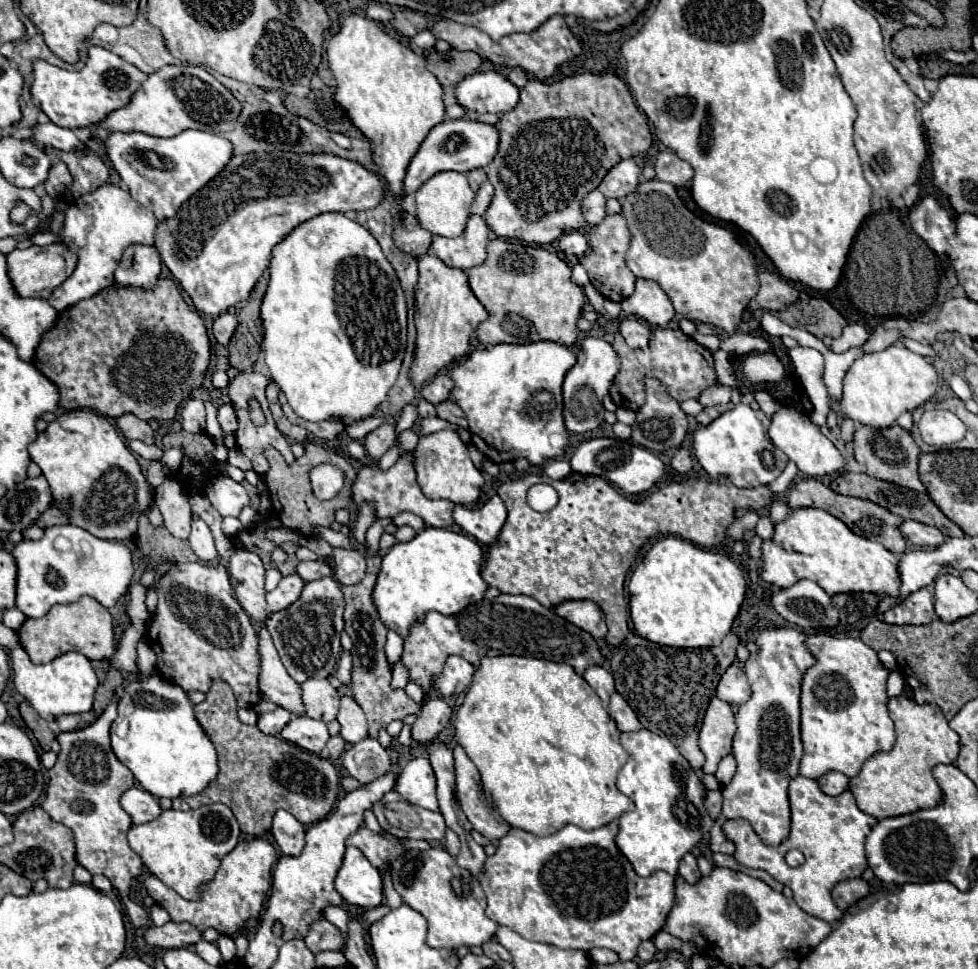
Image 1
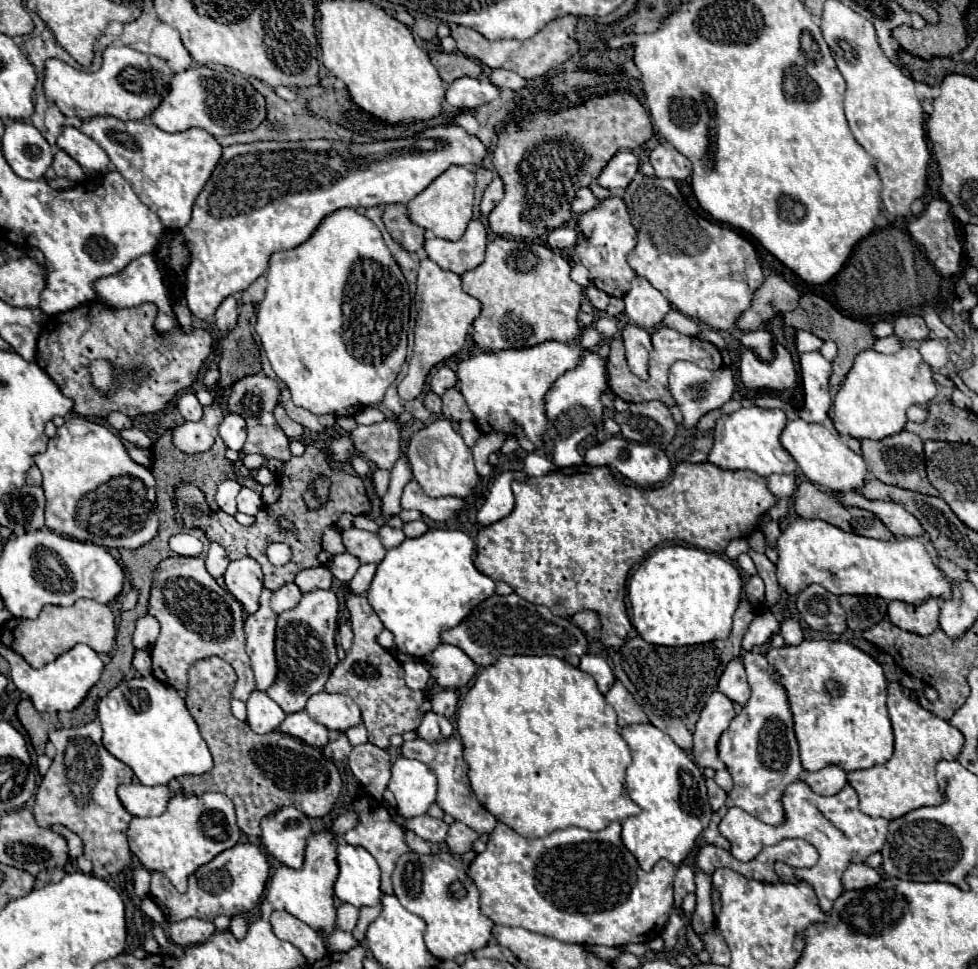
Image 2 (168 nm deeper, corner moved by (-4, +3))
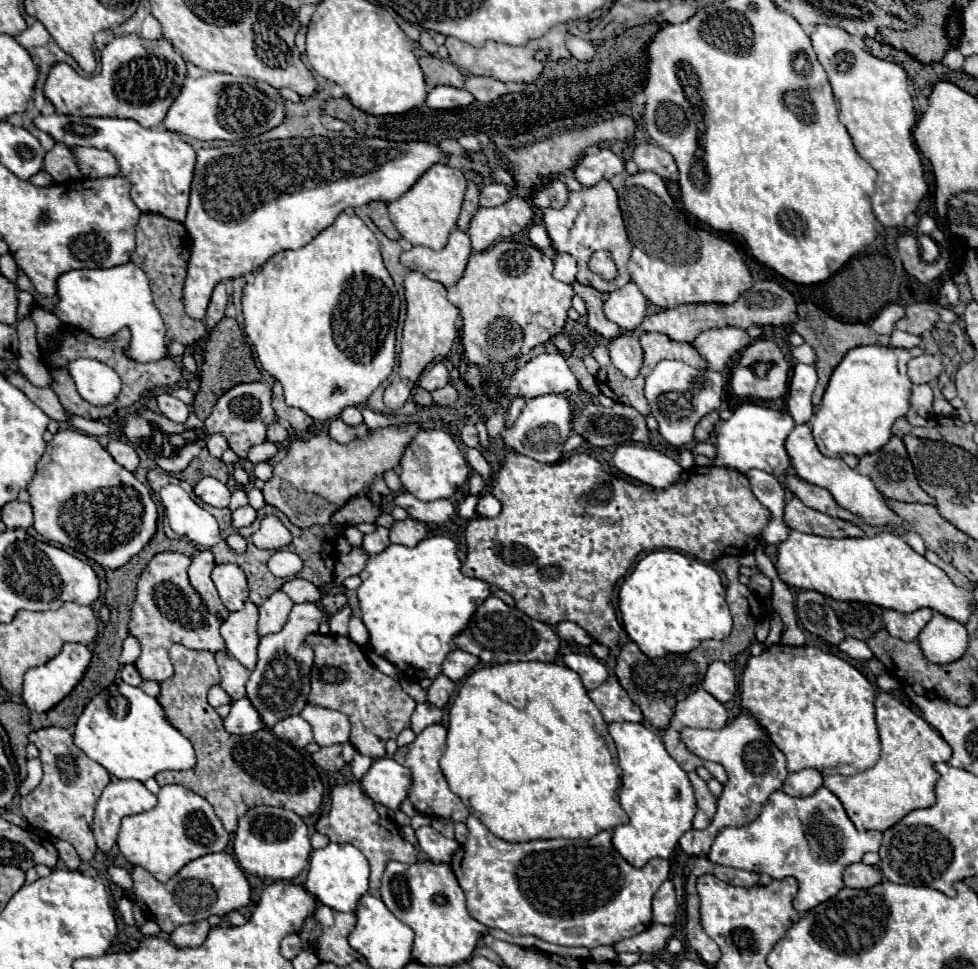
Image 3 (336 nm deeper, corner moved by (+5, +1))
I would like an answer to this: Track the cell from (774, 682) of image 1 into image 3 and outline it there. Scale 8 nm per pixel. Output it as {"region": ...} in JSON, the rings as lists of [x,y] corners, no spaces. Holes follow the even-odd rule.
{"region":[[[740,713],[730,725],[726,725],[724,729],[718,729],[718,731],[684,727],[680,731],[680,739],[690,753],[694,753],[706,761],[720,763],[728,773],[728,783],[724,785],[724,793],[718,799],[718,811],[716,811],[712,823],[702,831],[690,829],[680,837],[680,847],[686,855],[692,855],[692,857],[706,855],[714,837],[722,829],[746,825],[758,813],[758,809],[754,809],[754,807],[762,807],[764,801],[770,797],[770,793],[780,789],[780,785],[784,783],[784,777],[788,775],[786,759],[780,753],[780,749],[776,749],[768,741],[768,737],[760,729],[760,725],[746,713]]]}

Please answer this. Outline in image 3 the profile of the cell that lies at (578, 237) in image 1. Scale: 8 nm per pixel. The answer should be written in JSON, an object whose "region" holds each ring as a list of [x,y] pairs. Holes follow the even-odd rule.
{"region":[[[536,217],[534,223],[528,227],[528,237],[530,237],[530,241],[532,241],[538,249],[542,249],[542,251],[552,245],[552,241],[550,241],[550,237],[548,237],[548,231],[546,231],[544,223],[542,223],[538,217]]]}

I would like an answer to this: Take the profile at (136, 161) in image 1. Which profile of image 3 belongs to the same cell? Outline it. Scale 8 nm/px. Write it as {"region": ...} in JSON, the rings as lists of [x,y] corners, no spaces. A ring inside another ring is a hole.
{"region":[[[62,113],[38,115],[34,119],[34,125],[36,125],[36,129],[48,133],[56,143],[64,143],[66,147],[96,147],[96,149],[110,151],[118,159],[120,175],[132,183],[130,193],[132,193],[132,199],[140,211],[160,213],[160,215],[170,217],[180,223],[186,219],[190,183],[192,183],[194,165],[196,165],[196,151],[188,143],[178,139],[172,131],[166,131],[162,127],[146,129],[132,119],[94,119],[94,117],[74,117],[74,115],[62,115]]]}

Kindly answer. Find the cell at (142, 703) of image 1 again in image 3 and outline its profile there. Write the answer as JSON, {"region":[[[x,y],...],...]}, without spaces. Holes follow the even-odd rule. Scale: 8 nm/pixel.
{"region":[[[112,683],[86,705],[76,721],[74,745],[92,761],[100,763],[110,775],[142,783],[160,771],[182,771],[196,765],[192,743],[168,725],[160,703],[148,697],[140,687],[128,683]]]}

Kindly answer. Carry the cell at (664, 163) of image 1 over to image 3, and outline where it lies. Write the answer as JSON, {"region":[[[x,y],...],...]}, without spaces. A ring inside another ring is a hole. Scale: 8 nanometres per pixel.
{"region":[[[654,143],[636,145],[632,159],[640,171],[652,171],[652,173],[660,175],[662,179],[676,179],[678,177],[674,157]]]}

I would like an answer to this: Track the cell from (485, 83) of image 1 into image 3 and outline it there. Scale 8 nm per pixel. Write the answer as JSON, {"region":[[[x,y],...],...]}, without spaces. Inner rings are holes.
{"region":[[[434,87],[426,97],[426,105],[430,109],[466,107],[472,101],[474,101],[474,97],[466,89],[456,89],[456,87]]]}

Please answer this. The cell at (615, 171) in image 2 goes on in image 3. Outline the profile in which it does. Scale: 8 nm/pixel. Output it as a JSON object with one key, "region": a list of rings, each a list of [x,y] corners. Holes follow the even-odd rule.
{"region":[[[600,149],[598,153],[586,151],[572,167],[574,179],[584,187],[596,185],[600,179],[612,179],[620,171],[624,171],[624,161],[610,149]]]}

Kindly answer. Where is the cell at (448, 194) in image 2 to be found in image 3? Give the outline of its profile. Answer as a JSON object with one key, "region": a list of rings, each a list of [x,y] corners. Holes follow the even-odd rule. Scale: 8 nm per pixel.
{"region":[[[436,163],[402,197],[388,203],[390,219],[394,227],[400,231],[400,235],[412,245],[422,245],[440,251],[448,243],[448,235],[456,229],[456,221],[464,201],[464,191],[466,191],[464,173],[444,163]]]}

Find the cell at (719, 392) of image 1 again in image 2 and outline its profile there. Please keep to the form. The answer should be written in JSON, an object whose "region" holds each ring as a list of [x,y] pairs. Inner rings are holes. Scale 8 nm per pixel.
{"region":[[[677,361],[673,363],[671,371],[669,371],[669,389],[683,413],[683,425],[685,427],[695,427],[699,417],[721,407],[723,403],[727,403],[733,395],[733,373],[729,367],[721,367],[717,371],[709,371],[709,369],[701,369],[695,363],[689,361]]]}

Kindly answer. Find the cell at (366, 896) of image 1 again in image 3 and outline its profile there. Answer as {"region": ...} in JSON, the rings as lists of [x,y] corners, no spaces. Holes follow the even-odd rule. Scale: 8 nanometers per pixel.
{"region":[[[328,843],[324,849],[312,851],[304,889],[334,911],[354,911],[356,901],[368,891],[368,873],[368,861],[356,847]]]}

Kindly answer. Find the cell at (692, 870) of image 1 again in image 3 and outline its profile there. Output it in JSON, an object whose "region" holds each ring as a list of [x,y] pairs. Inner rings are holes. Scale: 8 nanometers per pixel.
{"region":[[[664,881],[652,899],[652,923],[672,927],[676,919],[676,911],[678,911],[678,903],[676,903],[674,885],[672,881]]]}

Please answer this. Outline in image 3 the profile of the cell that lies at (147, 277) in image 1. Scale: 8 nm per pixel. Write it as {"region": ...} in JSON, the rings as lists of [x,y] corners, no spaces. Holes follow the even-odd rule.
{"region":[[[132,263],[110,269],[72,269],[56,279],[56,311],[54,315],[68,327],[90,333],[92,337],[110,341],[120,329],[130,329],[126,355],[138,363],[160,361],[166,357],[164,321],[154,307],[146,273]]]}

